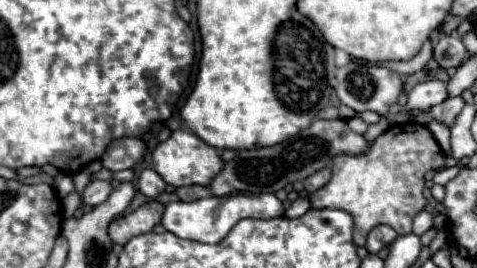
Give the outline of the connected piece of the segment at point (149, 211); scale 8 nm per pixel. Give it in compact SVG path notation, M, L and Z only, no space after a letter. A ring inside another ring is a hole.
M150 201L132 213L116 217L110 223L110 237L114 243L126 245L132 237L150 233L162 221L162 215L164 215L164 205L158 201Z

